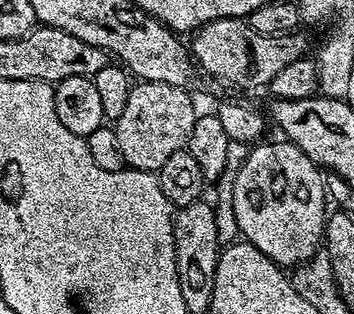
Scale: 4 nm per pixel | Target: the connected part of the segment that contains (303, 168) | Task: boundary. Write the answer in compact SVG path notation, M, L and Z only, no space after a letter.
M260 142L250 149L236 176L232 204L233 214L236 215L236 229L243 231L242 239L246 243L257 246L257 250L261 250L261 254L268 256L275 264L298 266L315 255L323 238L325 213L329 208L329 200L325 195L325 176L319 165L314 164L296 144L267 143Z

